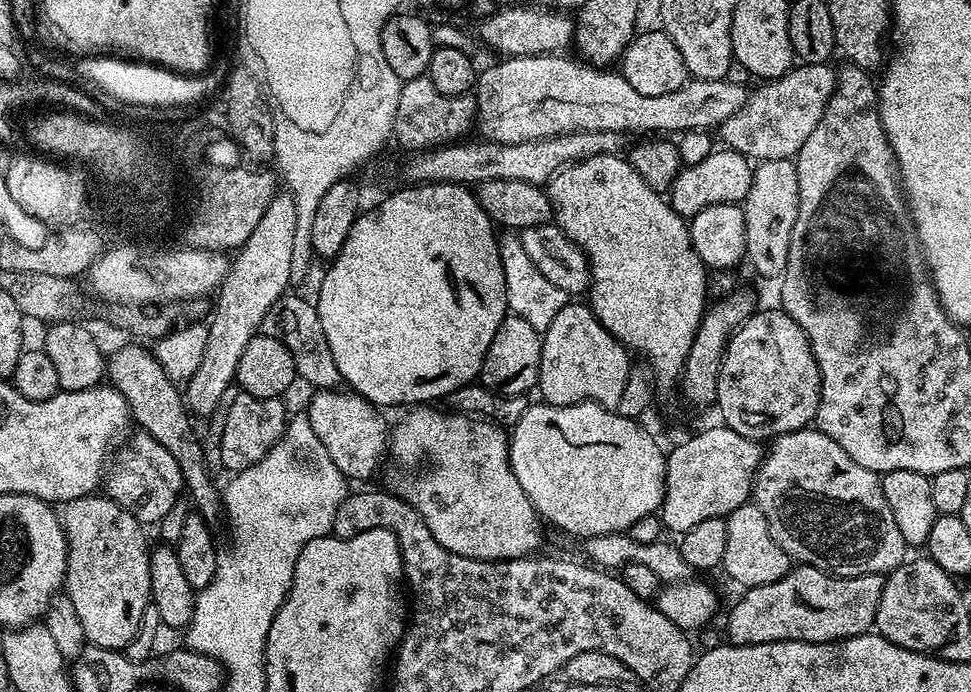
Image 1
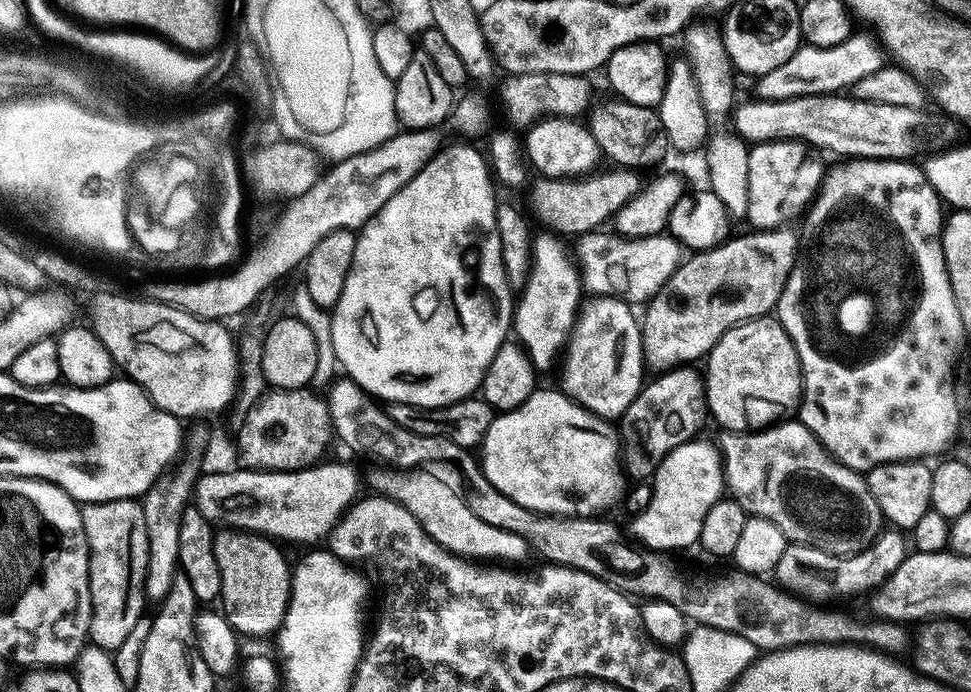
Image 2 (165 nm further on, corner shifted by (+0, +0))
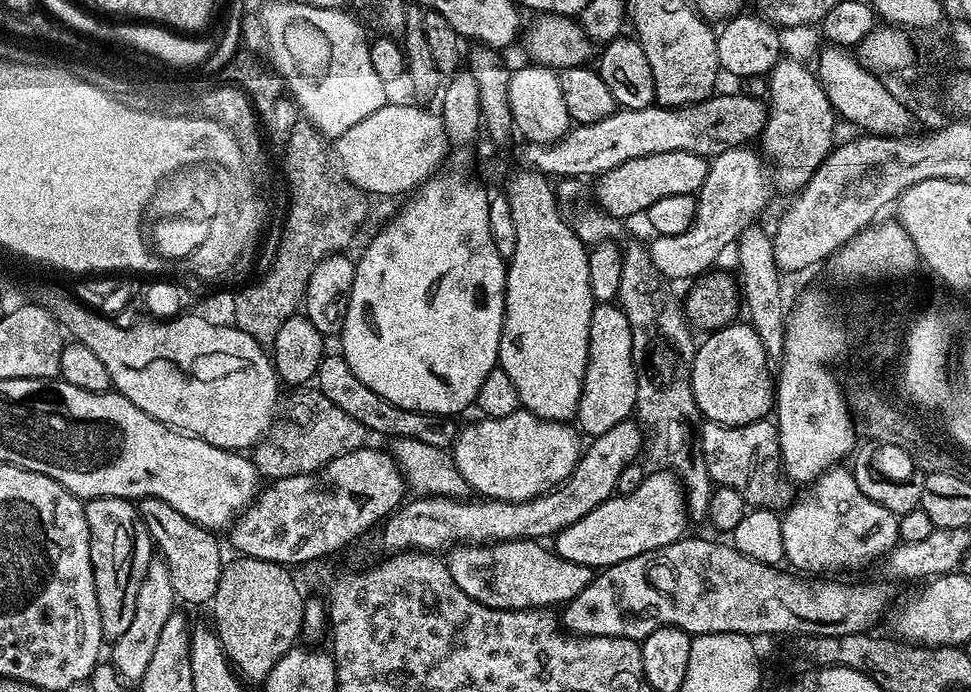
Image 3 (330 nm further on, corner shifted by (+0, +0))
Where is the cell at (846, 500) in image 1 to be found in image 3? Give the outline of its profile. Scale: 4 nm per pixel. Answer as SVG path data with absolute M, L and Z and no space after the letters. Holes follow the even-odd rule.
M771 419L733 425L708 422L703 426L705 428L698 432L698 447L704 453L708 473L717 485L738 490L752 506L783 505L789 499L782 479L780 433Z

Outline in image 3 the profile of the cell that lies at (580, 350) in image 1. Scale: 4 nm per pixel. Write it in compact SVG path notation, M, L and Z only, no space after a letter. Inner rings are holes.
M615 303L596 304L590 318L588 365L575 423L585 437L595 438L606 434L606 430L614 430L618 422L629 419L635 406L636 367L632 361L630 322L626 322L626 314Z

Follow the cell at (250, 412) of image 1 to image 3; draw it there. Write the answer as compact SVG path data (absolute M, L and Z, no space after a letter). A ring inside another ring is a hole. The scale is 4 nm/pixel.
M308 390L297 391L300 393L292 400L292 409L288 412L292 420L285 424L277 423L251 453L251 463L256 465L261 477L279 478L317 472L334 458L350 454L369 443L370 433L362 426L362 422L358 422L358 418L350 418L346 410L334 406L334 402L330 402L330 398L326 398L321 392L304 391Z

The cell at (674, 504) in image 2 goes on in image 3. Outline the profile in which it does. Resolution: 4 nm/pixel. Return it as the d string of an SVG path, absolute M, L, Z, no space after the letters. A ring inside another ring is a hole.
M652 470L645 475L642 486L634 490L634 494L613 495L611 500L604 500L590 514L578 518L570 526L566 526L554 537L554 551L557 556L570 562L578 562L593 570L609 568L611 564L626 562L626 558L634 558L638 554L646 554L650 550L658 550L662 546L670 546L685 535L686 501L680 481L667 470Z

